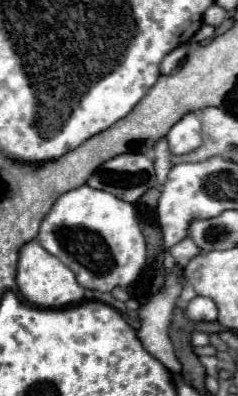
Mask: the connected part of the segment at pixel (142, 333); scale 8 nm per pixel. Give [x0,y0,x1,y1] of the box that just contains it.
[137,275,181,375]

